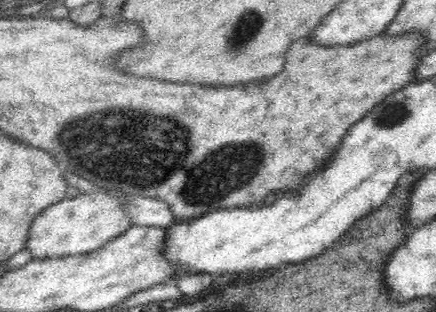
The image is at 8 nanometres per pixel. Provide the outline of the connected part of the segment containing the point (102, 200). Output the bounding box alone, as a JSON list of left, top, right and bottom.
[26,191,131,260]

